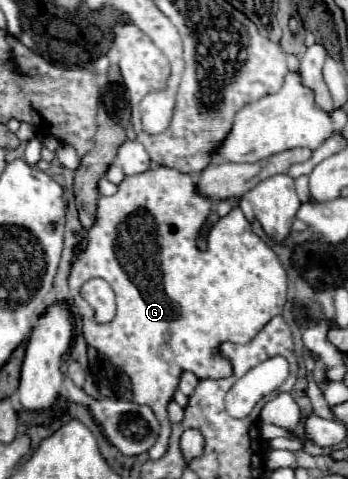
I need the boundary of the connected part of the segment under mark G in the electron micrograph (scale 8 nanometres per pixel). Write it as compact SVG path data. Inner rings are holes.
M160 166L138 176L126 176L114 196L98 198L96 222L84 232L84 236L88 236L88 246L70 266L68 284L74 306L82 318L84 340L130 376L134 402L150 406L160 422L160 436L148 452L153 460L161 458L168 448L170 420L166 404L178 388L182 370L190 370L198 378L230 376L232 366L218 354L218 344L224 340L250 342L274 316L282 314L286 304L286 270L274 250L254 234L250 222L238 206L214 224L214 230L210 230L208 236L208 250L198 250L196 234L200 232L210 206L212 202L198 194L194 176L182 174L174 168ZM96 276L108 280L118 304L114 320L102 326L94 322L94 312L90 312L90 306L80 296L82 282Z

